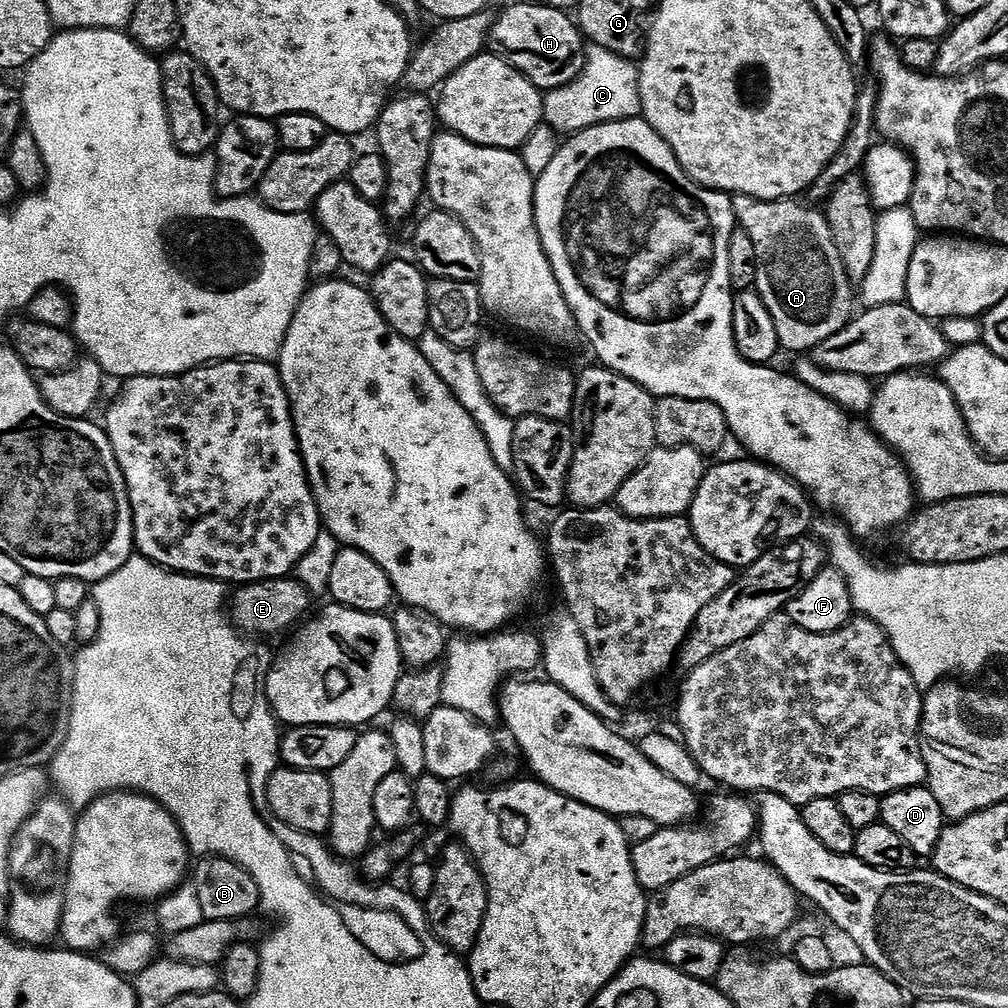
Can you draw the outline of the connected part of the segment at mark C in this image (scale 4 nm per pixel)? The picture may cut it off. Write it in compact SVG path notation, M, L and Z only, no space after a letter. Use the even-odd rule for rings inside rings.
M605 48L587 49L584 68L566 86L543 93L543 123L559 134L575 134L606 122L634 120L641 115L640 70L633 61Z

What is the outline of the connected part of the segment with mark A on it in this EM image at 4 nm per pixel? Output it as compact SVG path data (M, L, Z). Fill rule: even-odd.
M732 196L732 209L736 215L739 228L746 230L754 242L756 255L755 292L762 298L770 318L774 318L774 330L778 330L781 349L789 348L798 354L811 353L826 338L841 332L853 319L852 300L854 304L854 284L848 279L838 258L838 246L830 234L828 217L823 211L809 206L796 198L787 200L756 200L752 196Z

